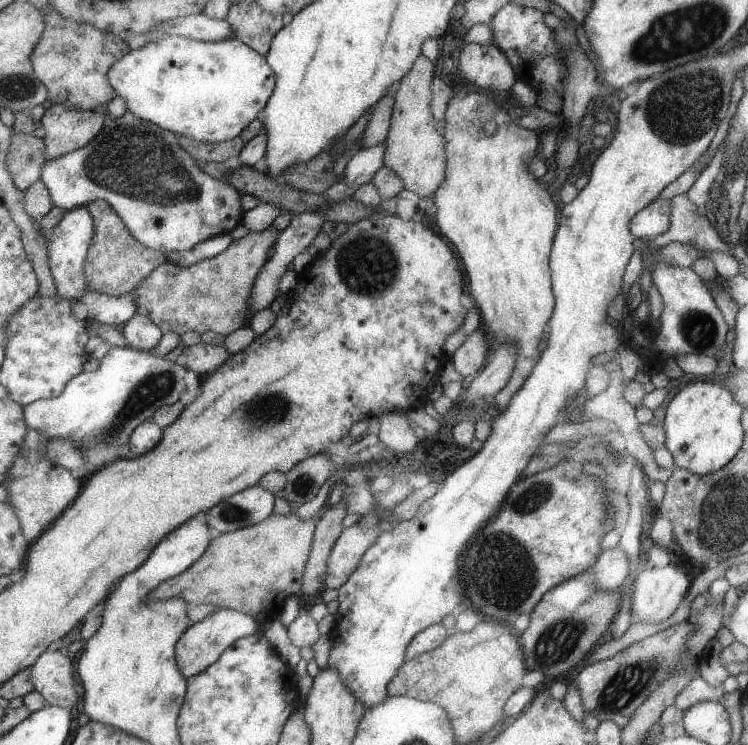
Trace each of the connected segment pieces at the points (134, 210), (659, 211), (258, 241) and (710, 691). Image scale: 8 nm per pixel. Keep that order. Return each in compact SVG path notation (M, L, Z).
M127 110L115 120L105 115L104 128L85 146L51 160L46 159L39 179L48 188L53 206L66 211L85 207L95 199L105 200L141 244L160 253L185 252L201 240L231 232L243 218L239 207L241 194L236 189L203 174L177 146L173 134L159 130L159 126L151 122L139 120Z
M657 198L637 212L633 220L629 220L629 232L641 239L659 236L669 228L670 212L669 200Z
M269 227L263 232L251 231L231 240L223 252L187 268L166 260L133 288L131 296L135 298L135 314L152 320L162 333L175 332L180 336L186 330L193 330L200 335L211 330L224 338L243 327L243 322L249 319L247 304L253 280L264 268L269 259L267 250L273 246L279 234L280 231Z
M695 676L679 690L679 694L673 700L673 706L685 711L691 708L693 704L703 702L703 700L711 700L711 702L721 701L722 695L722 685L711 686L700 676Z

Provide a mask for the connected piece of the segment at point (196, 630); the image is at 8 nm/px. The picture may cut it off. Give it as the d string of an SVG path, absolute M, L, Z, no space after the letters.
M227 609L208 614L203 620L192 625L189 624L184 634L177 639L175 646L177 670L186 679L195 676L219 659L229 644L243 636L255 633L258 633L257 626L253 619L246 614Z

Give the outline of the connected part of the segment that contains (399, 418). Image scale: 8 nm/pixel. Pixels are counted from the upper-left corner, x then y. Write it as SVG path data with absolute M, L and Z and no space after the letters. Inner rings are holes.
M405 412L384 413L377 418L379 432L377 438L384 444L388 457L413 452L419 440L414 435L413 427Z

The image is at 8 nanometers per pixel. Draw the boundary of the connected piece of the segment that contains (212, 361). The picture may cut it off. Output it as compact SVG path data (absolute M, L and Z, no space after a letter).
M199 341L191 346L185 345L178 361L186 370L193 370L202 377L214 371L229 355L222 344L205 344Z

